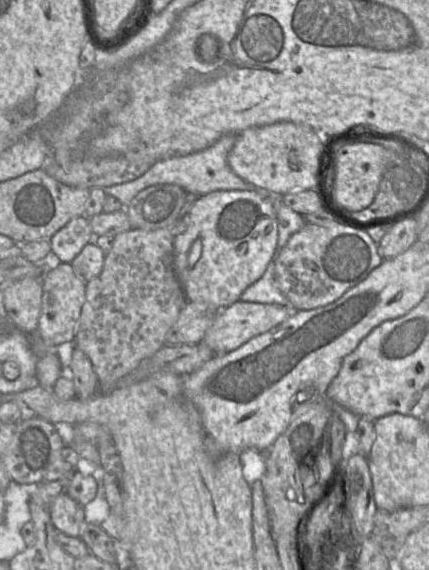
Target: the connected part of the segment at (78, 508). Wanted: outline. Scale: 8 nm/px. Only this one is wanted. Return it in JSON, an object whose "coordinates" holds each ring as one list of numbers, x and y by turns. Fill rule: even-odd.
{"coordinates":[[67,493,58,496,50,504,51,521,57,531,71,537,80,537,84,519,84,507]]}

